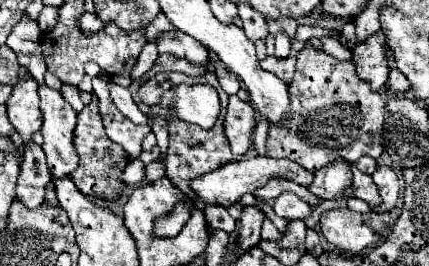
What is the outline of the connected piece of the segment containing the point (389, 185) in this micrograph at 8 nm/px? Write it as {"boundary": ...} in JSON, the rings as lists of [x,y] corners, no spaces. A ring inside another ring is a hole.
{"boundary":[[[381,165],[375,169],[375,173],[371,175],[375,185],[379,187],[379,195],[383,199],[381,207],[375,207],[373,211],[391,211],[397,203],[397,195],[399,195],[399,179],[397,179],[397,173],[387,167],[387,165]]]}

